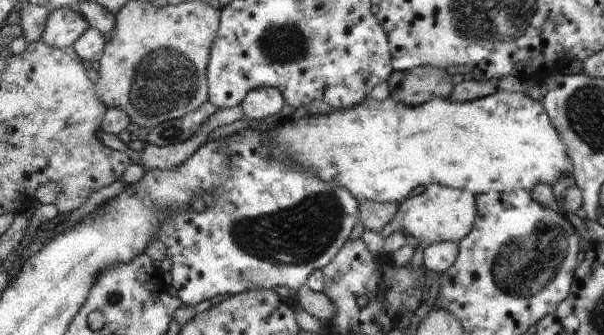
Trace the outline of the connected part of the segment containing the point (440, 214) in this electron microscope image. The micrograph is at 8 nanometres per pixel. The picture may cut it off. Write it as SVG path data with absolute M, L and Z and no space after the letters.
M440 184L427 185L421 195L406 198L399 205L396 217L378 233L379 236L387 238L401 231L415 244L423 242L429 246L443 241L458 243L473 230L477 217L477 197L471 191Z

